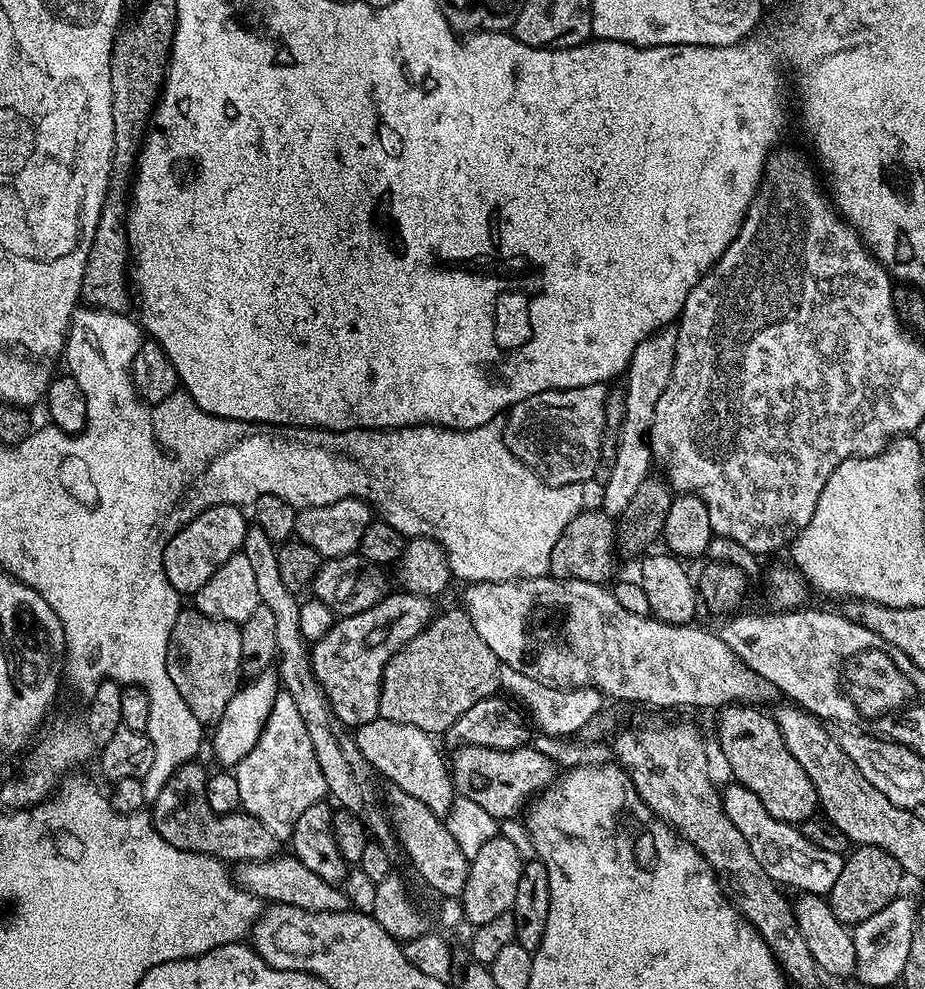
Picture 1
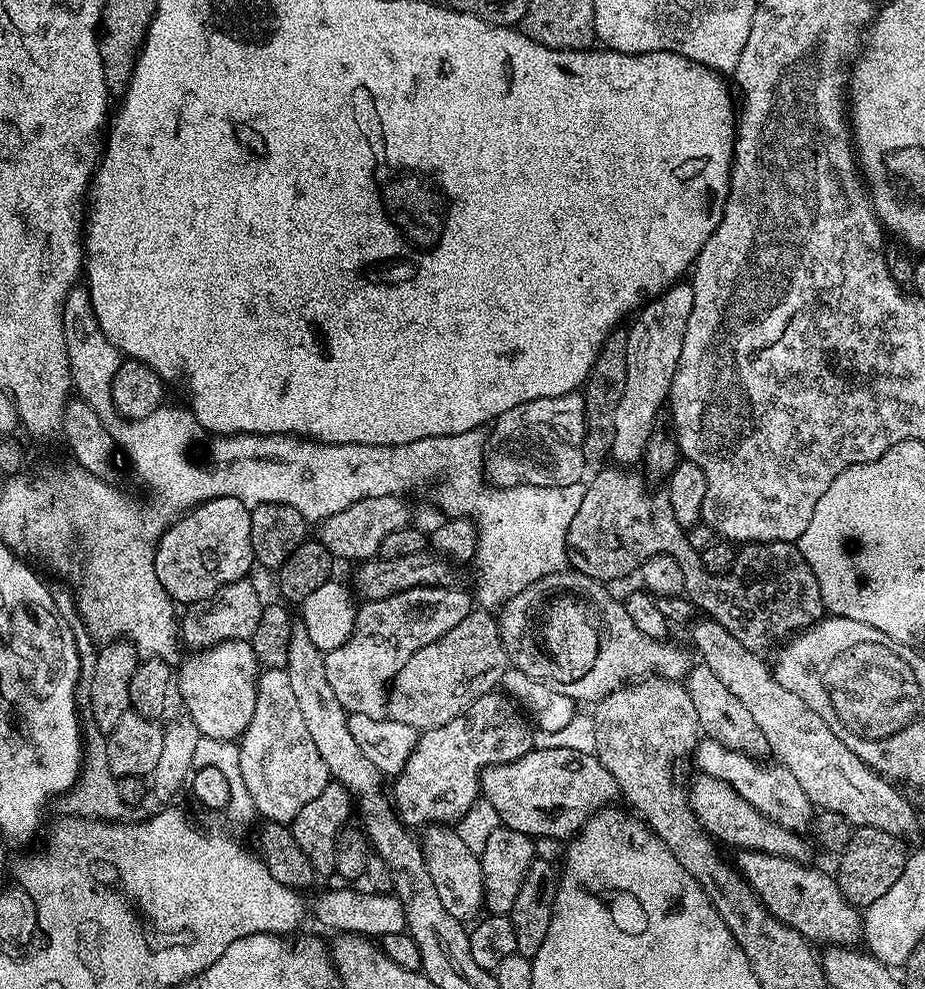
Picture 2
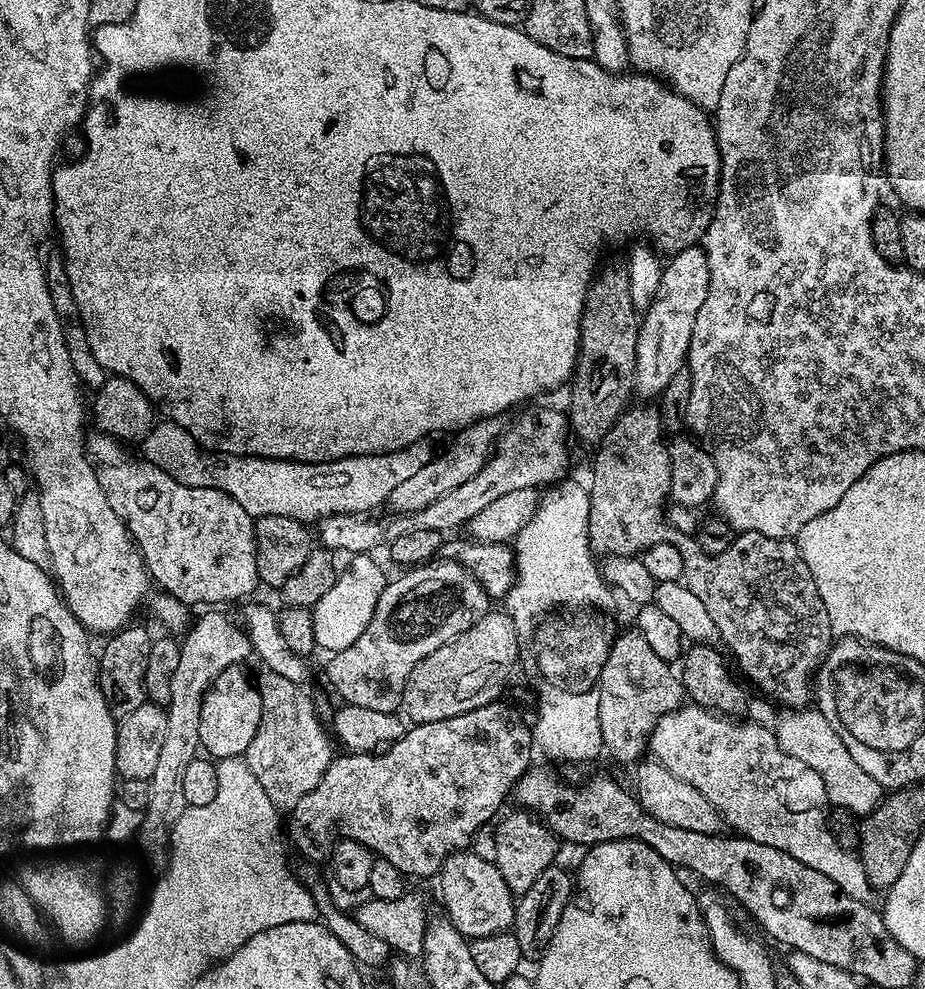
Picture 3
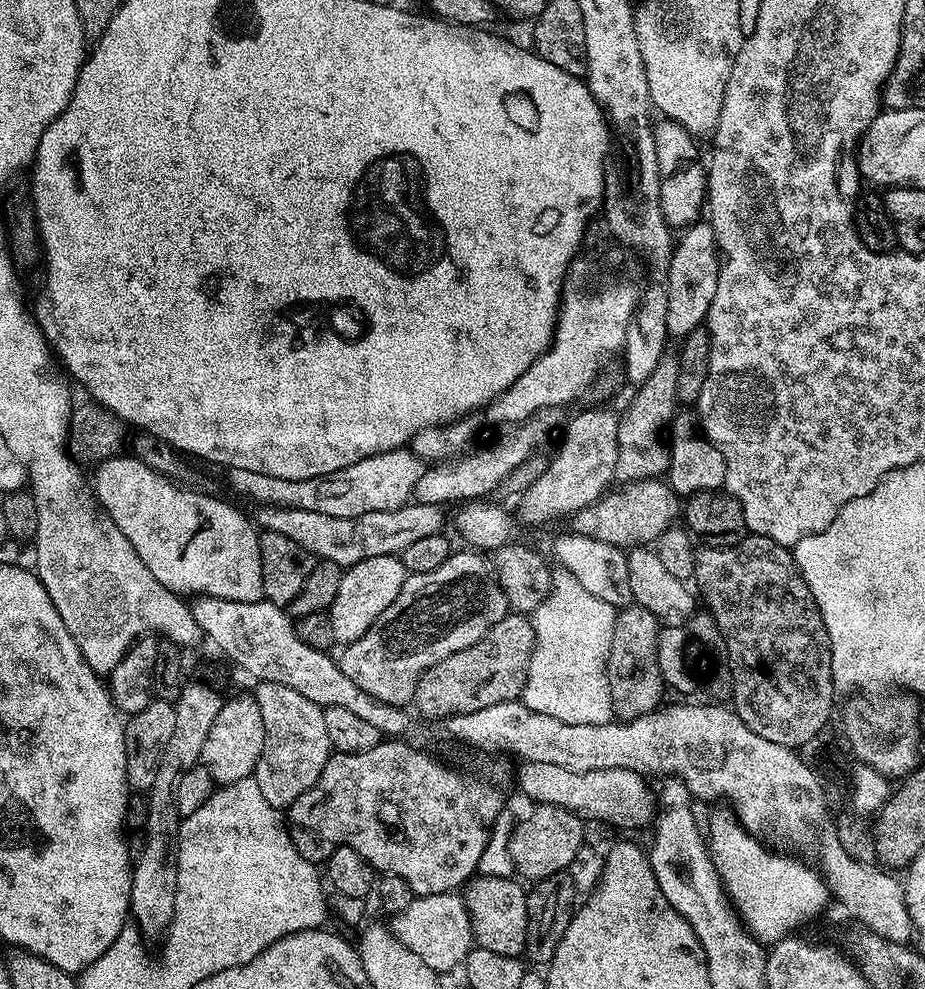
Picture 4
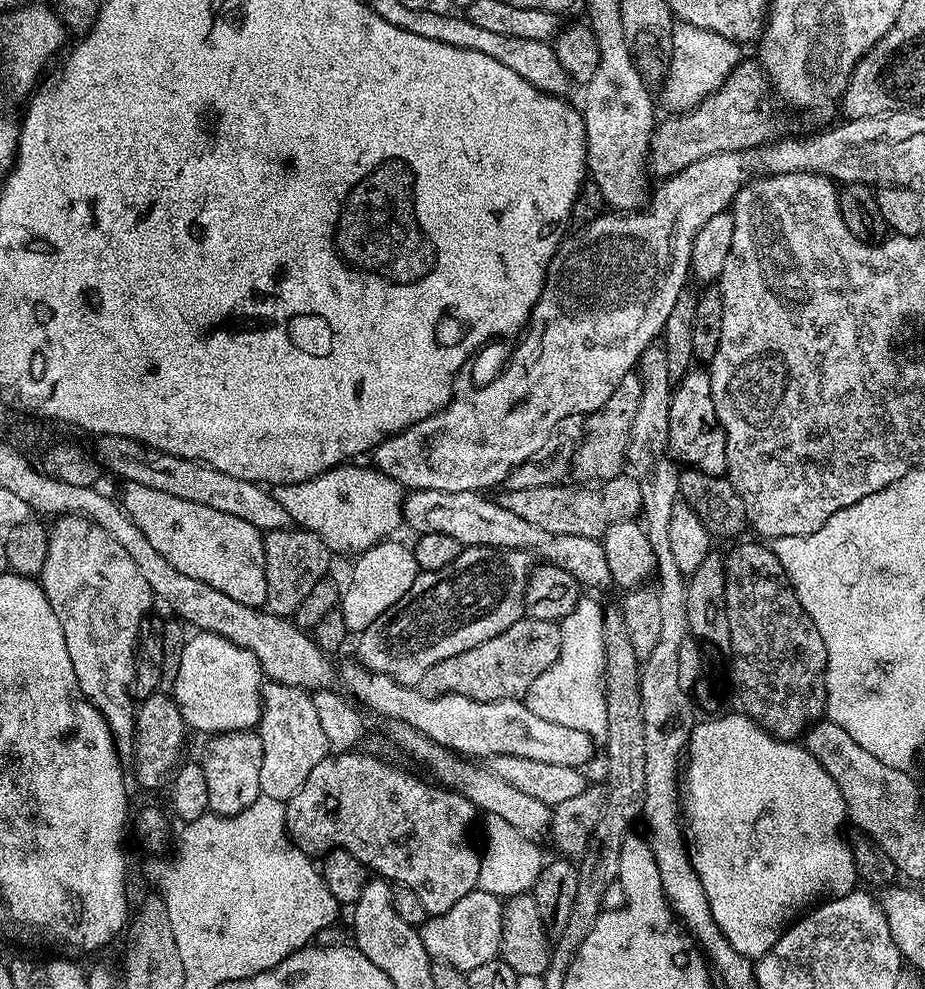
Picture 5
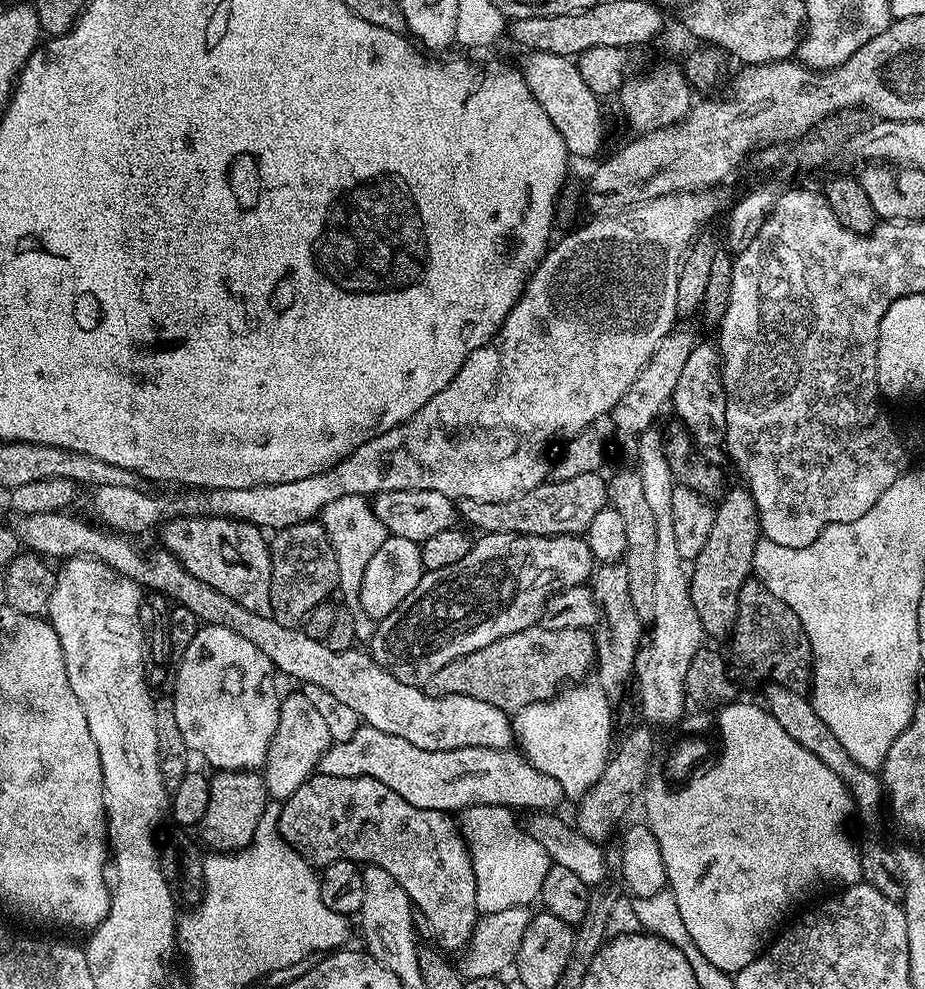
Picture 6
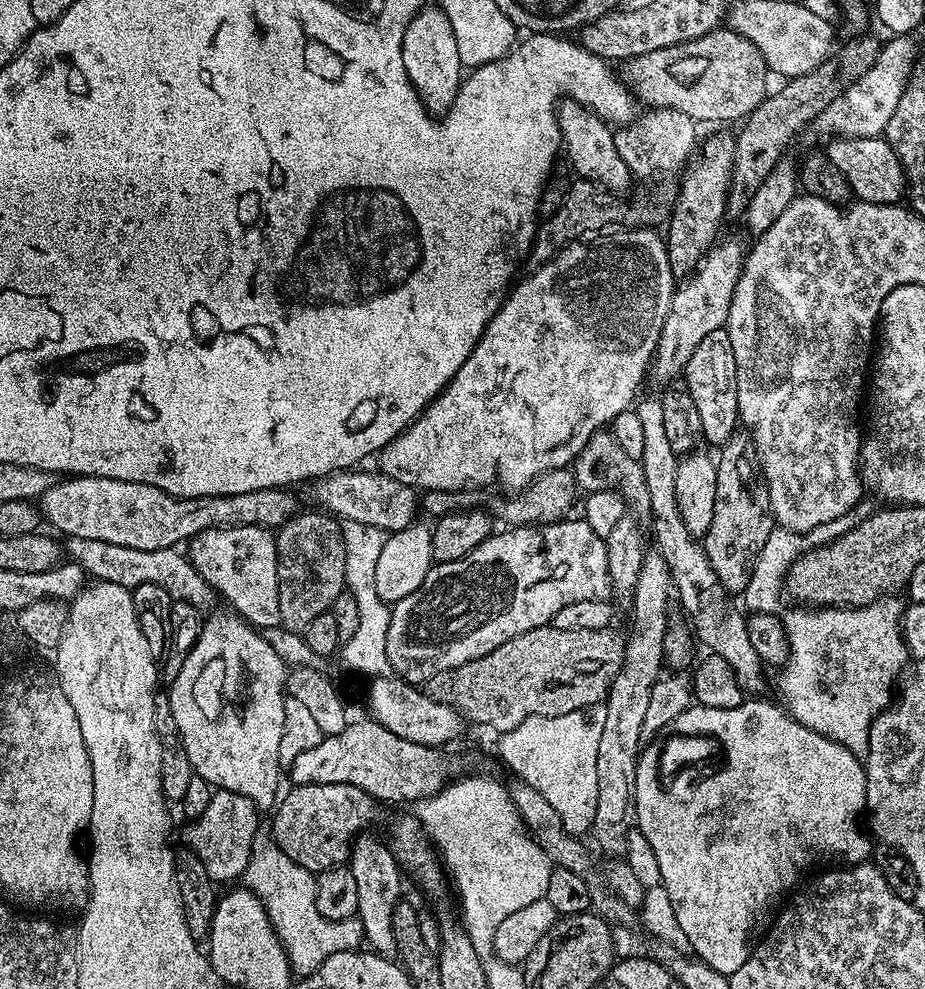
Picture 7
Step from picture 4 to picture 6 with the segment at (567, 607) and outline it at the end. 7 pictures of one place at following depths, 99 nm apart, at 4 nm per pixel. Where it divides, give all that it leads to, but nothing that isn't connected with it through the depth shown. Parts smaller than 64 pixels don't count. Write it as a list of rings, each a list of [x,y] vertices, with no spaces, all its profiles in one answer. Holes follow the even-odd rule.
[[[568,686],[550,697],[528,706],[522,706],[514,713],[514,736],[528,761],[542,774],[550,774],[558,786],[562,786],[565,797],[579,798],[588,792],[602,778],[604,767],[608,765],[614,752],[612,744],[612,708],[613,701],[605,692],[593,690],[587,692],[584,686]]]

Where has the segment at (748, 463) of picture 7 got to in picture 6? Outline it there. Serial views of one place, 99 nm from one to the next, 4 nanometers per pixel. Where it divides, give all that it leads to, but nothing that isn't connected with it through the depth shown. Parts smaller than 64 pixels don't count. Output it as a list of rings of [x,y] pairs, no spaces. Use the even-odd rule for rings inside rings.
[[[729,487],[724,495],[719,497],[715,505],[716,517],[710,530],[710,538],[706,538],[706,546],[702,546],[702,550],[690,564],[690,594],[694,610],[698,610],[698,618],[709,637],[727,637],[733,631],[740,591],[753,575],[754,550],[762,538],[760,515],[754,498],[748,493],[747,487],[739,487]]]

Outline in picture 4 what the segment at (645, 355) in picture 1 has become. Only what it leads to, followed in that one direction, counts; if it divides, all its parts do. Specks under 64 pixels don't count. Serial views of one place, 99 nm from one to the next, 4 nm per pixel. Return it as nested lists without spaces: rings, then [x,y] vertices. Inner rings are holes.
[[[697,222],[683,229],[675,241],[672,257],[668,263],[666,326],[669,337],[688,336],[691,331],[701,327],[707,321],[710,302],[714,302],[714,290],[718,290],[721,259],[711,223]]]

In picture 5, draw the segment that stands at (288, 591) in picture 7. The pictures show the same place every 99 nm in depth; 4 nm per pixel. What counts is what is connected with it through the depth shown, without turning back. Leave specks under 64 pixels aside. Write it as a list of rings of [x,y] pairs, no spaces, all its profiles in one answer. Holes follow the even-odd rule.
[[[289,526],[282,530],[274,530],[264,536],[264,561],[266,562],[266,586],[268,587],[267,611],[272,614],[285,618],[295,617],[298,606],[318,586],[318,582],[329,575],[328,567],[332,564],[334,553],[328,547],[325,537],[320,536],[317,532],[311,532],[309,528],[299,526]]]

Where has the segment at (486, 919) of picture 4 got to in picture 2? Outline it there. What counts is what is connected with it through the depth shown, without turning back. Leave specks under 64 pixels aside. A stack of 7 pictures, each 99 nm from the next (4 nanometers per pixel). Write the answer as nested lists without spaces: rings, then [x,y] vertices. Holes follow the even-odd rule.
[[[433,824],[423,829],[422,847],[424,850],[424,861],[426,870],[430,870],[430,879],[434,881],[434,887],[438,889],[438,898],[446,906],[446,911],[454,914],[454,918],[460,921],[467,921],[467,916],[475,917],[476,911],[481,911],[484,902],[484,879],[482,878],[482,866],[480,857],[477,853],[471,852],[466,842],[458,838],[455,827],[445,826],[443,824]]]

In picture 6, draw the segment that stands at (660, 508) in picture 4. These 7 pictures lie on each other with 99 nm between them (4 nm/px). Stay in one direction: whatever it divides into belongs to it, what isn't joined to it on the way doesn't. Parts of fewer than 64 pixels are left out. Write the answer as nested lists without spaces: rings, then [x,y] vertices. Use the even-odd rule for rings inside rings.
[[[600,472],[578,474],[578,478],[549,479],[534,490],[506,502],[461,500],[458,512],[481,533],[526,534],[527,536],[579,536],[587,533],[598,510],[609,507],[608,486]]]

